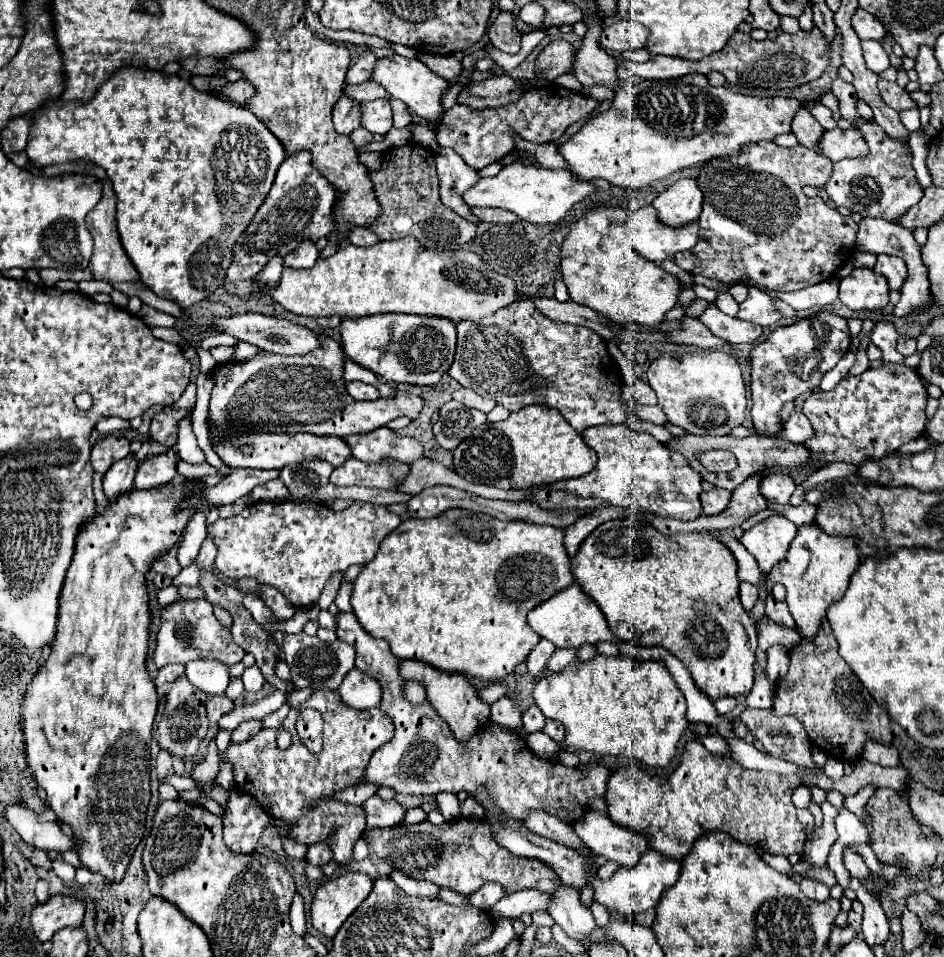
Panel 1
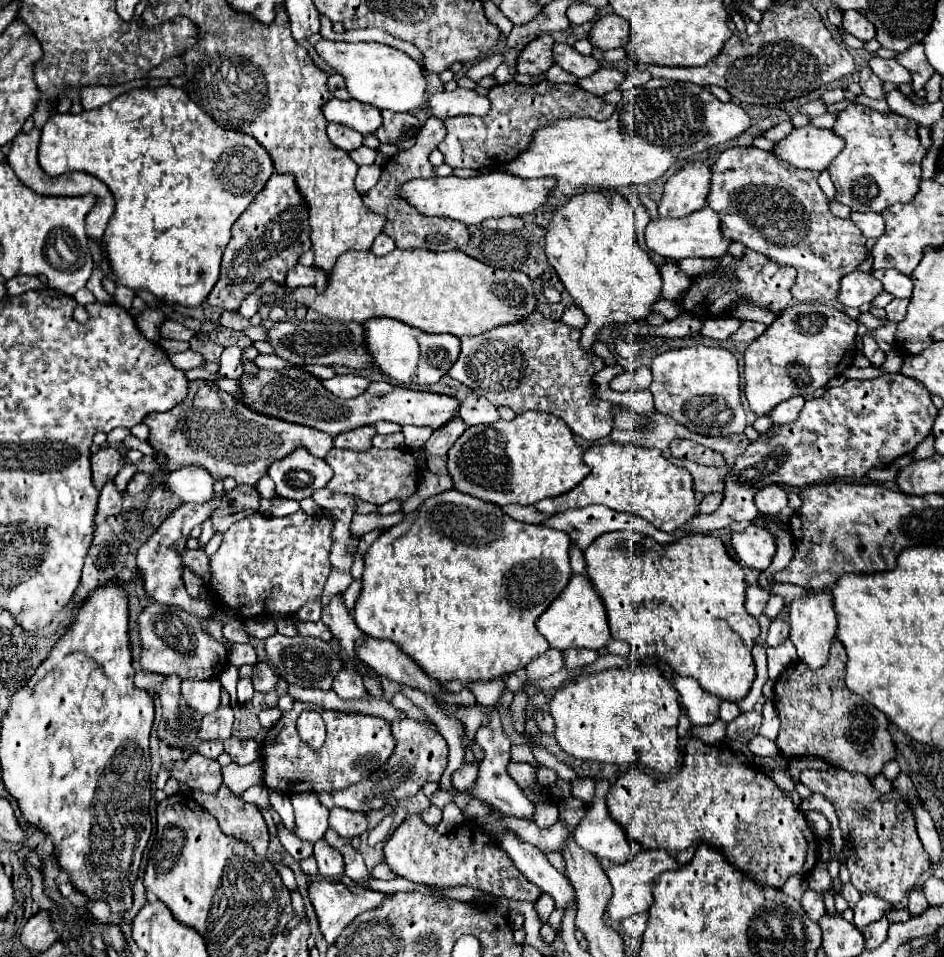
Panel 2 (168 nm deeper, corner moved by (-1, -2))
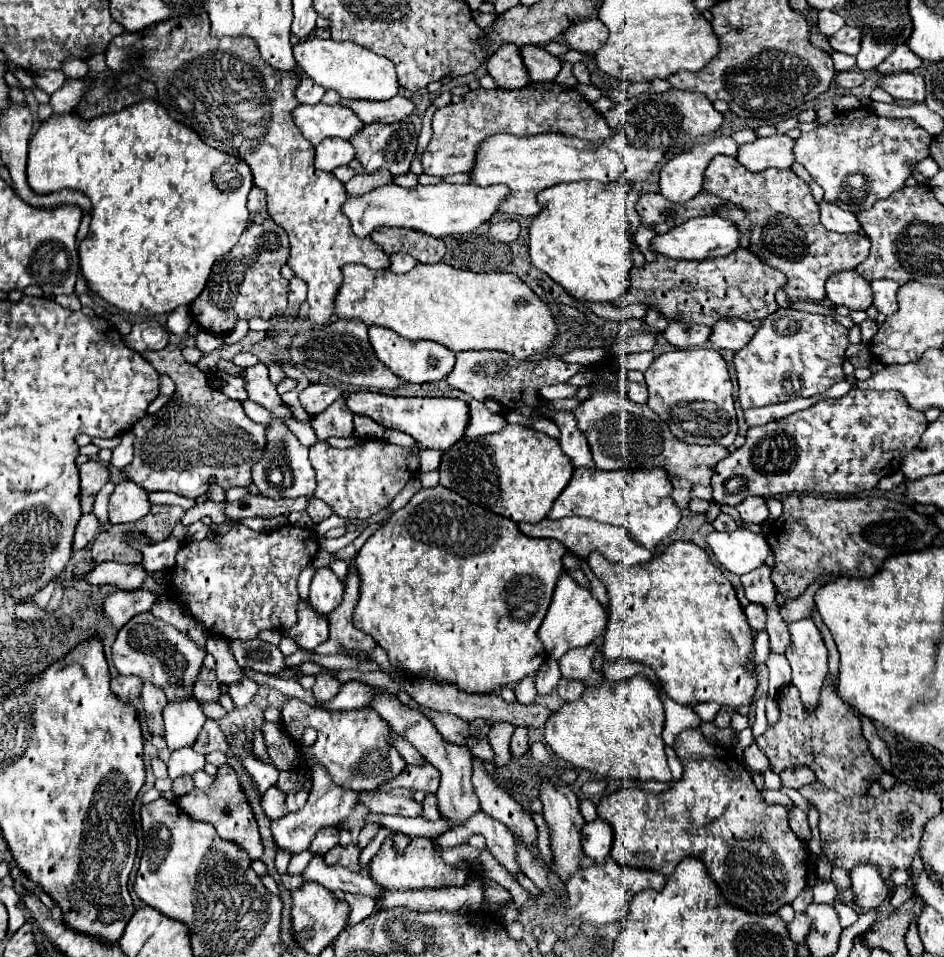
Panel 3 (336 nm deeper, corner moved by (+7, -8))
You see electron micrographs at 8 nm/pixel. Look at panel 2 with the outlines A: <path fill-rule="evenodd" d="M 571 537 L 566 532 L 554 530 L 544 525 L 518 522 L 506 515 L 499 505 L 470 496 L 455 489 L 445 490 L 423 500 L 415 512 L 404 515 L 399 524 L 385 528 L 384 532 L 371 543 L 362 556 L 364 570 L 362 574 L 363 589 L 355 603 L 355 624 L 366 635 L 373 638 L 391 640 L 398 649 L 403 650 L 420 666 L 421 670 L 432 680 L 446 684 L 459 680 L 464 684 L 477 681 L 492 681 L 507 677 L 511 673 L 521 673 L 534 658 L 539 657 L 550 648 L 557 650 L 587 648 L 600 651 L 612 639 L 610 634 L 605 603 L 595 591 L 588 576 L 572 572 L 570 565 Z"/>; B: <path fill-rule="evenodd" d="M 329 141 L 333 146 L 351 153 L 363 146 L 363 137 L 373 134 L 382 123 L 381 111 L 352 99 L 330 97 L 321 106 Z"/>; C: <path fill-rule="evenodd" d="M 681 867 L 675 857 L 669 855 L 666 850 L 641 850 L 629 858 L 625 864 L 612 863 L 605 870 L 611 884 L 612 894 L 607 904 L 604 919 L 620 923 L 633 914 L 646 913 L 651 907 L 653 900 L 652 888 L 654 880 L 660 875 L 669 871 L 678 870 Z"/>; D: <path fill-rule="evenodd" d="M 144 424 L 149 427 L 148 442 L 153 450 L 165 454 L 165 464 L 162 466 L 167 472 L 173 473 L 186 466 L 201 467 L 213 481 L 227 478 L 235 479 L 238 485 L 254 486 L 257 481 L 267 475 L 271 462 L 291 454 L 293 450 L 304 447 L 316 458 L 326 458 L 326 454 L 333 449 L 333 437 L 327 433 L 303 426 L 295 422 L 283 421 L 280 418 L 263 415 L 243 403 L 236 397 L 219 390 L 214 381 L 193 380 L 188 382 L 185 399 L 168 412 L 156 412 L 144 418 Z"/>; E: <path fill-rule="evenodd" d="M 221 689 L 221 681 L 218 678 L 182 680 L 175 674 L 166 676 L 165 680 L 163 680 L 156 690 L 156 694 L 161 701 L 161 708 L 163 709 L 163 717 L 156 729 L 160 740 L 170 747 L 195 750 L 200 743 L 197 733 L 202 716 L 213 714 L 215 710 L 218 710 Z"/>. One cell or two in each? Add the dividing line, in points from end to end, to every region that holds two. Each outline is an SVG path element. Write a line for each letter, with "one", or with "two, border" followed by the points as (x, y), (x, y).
A: two, border (573, 572), (564, 588), (535, 622), (536, 629), (550, 647)
B: two, border (327, 123), (341, 123), (364, 135)
C: one
D: one
E: two, border (182, 680), (180, 683), (182, 699), (194, 711), (202, 715)

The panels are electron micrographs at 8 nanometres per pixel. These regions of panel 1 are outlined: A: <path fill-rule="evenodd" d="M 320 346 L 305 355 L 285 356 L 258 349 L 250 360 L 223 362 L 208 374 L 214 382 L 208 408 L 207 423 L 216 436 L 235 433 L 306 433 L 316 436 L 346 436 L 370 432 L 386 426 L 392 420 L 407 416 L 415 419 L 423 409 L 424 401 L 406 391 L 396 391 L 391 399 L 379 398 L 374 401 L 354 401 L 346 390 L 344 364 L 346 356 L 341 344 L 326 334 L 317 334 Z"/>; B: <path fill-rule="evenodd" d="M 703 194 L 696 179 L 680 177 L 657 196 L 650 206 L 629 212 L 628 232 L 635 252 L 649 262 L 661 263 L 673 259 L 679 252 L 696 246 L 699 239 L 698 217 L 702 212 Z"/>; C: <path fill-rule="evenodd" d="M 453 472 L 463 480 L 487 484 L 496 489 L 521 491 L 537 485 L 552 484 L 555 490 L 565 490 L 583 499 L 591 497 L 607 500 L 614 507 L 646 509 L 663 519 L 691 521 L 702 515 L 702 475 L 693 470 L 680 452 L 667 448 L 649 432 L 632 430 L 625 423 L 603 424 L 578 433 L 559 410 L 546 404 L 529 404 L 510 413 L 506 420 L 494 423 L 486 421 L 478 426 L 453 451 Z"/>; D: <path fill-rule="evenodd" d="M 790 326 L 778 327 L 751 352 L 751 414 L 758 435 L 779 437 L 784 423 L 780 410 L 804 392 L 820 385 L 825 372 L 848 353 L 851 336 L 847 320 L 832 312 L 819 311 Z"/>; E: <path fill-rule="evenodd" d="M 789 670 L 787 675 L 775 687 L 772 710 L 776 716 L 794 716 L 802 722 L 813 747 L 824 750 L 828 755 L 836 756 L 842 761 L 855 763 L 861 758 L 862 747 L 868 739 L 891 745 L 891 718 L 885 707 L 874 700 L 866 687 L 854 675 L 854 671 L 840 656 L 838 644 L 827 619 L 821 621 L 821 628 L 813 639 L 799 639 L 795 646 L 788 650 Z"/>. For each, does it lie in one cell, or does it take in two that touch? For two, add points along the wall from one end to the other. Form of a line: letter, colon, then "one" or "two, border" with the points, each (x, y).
A: one
B: two, border (651, 204), (657, 218), (662, 223), (672, 227), (680, 227), (690, 222), (696, 222)
C: two, border (581, 433), (583, 441), (597, 455), (596, 463), (585, 474), (558, 480), (552, 484)
D: one
E: one

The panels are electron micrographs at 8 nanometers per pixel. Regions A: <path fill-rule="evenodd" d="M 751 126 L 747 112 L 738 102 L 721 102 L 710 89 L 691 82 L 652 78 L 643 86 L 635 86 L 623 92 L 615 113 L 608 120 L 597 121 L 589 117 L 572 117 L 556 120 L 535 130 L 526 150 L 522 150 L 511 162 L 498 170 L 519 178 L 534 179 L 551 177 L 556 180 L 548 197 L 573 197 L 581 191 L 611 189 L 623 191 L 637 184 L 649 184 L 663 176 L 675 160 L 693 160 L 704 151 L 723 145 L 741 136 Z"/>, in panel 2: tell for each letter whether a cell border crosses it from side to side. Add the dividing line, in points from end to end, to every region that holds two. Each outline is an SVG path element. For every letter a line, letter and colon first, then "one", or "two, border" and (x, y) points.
A: one

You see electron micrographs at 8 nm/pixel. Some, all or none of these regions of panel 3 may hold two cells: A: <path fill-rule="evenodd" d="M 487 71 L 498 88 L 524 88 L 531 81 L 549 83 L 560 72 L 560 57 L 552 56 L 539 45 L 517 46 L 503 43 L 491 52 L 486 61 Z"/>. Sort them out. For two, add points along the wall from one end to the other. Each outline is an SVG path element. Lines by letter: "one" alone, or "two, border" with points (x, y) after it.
A: two, border (520, 47), (520, 56), (531, 80)

